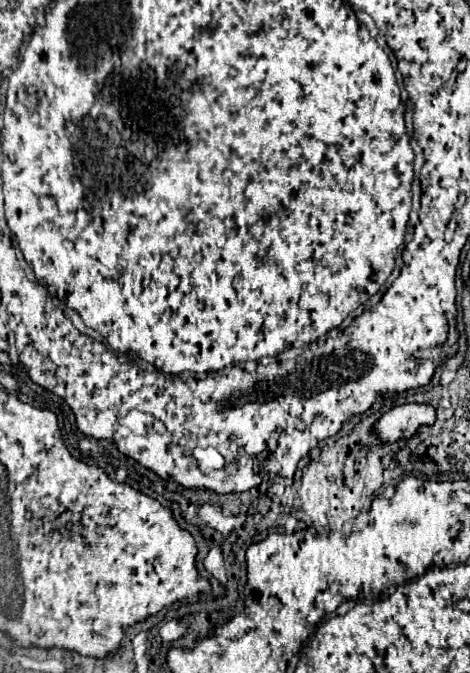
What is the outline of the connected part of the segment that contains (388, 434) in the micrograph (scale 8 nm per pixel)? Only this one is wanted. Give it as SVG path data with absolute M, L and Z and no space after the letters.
M406 403L390 409L380 417L374 425L374 433L380 435L382 441L398 441L410 439L422 425L434 425L436 409L426 403Z

